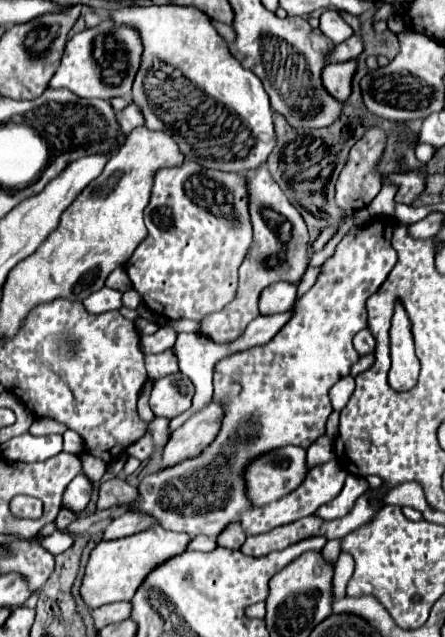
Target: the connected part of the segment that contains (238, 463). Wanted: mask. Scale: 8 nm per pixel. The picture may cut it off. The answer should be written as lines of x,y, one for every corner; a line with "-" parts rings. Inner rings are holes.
379,217
377,221
371,221
365,227
351,227
349,233
337,245
335,253
321,265
321,273
315,285
295,303
293,315
289,323
283,325
281,333
277,333
265,345
237,351
229,357
223,357
215,365
213,401
217,401
225,409
221,431
217,439
207,449
201,451
199,457
183,461
181,465
175,465
173,469
151,473
139,483
139,499
135,505
143,513
157,517
163,529
187,533
191,537
207,535
213,539
231,521
241,521
247,535
271,531
279,525
313,515
321,505
329,503
331,499
339,495
339,491
343,489
347,471
343,471
337,460
332,459
311,471
311,479
313,479
311,483
307,481
301,483
297,491
265,507
251,507
245,501
245,485
241,481
241,469
245,467
245,461
249,461
249,457
257,457
257,453
267,453
269,449
285,447
285,445
309,447
317,437
325,435
325,421
329,413
333,411
327,393
339,379
349,375
351,365
359,359
357,351
353,349
351,339
355,337
355,333
367,327
365,301
369,295
377,291
377,287
381,287
381,283
385,281
385,277
391,273
391,269
397,263
397,251
391,245
391,231
395,227
397,223
389,217

